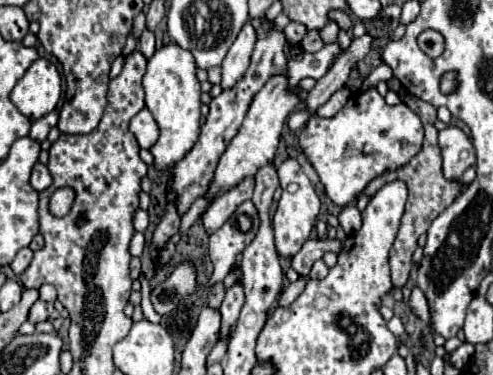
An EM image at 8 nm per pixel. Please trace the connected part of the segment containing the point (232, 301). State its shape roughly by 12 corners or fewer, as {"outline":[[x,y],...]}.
{"outline":[[243,282],[227,290],[221,312],[221,338],[237,322],[245,302]]}

